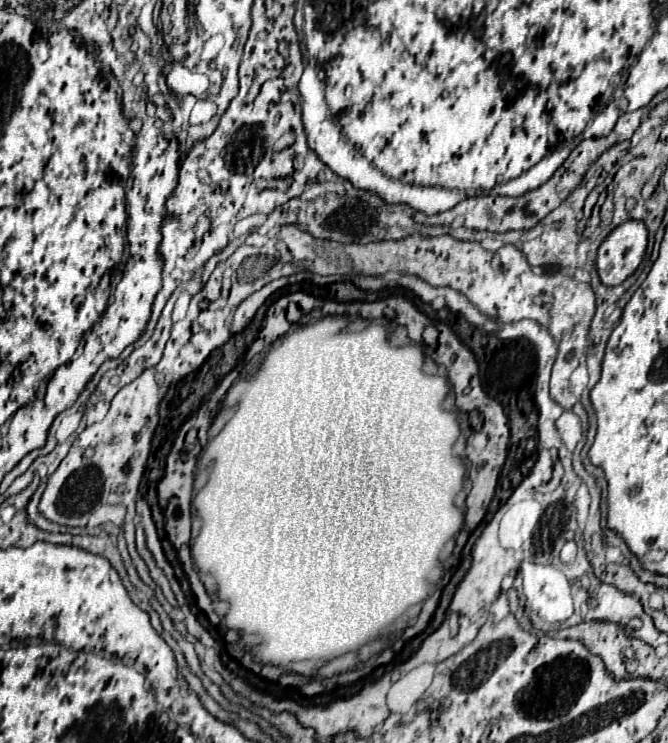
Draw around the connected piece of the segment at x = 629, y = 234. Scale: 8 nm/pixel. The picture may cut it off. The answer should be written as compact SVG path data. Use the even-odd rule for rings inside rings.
M629 219L609 233L595 257L595 267L603 285L621 285L643 261L647 249L647 227Z

